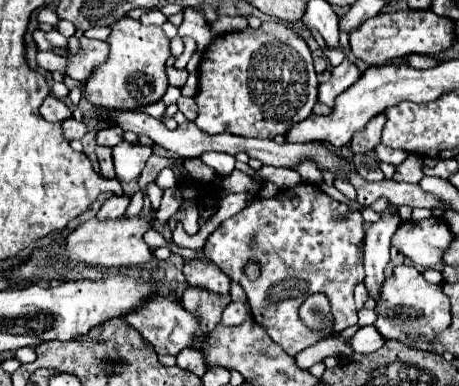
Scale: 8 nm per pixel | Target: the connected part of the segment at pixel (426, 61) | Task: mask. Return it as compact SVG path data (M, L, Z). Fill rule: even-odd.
M413 53L413 57L405 57L405 61L407 61L407 65L413 65L413 67L417 67L417 69L431 69L433 65L437 65L437 59L435 57L421 57L421 55L417 55L417 53Z

